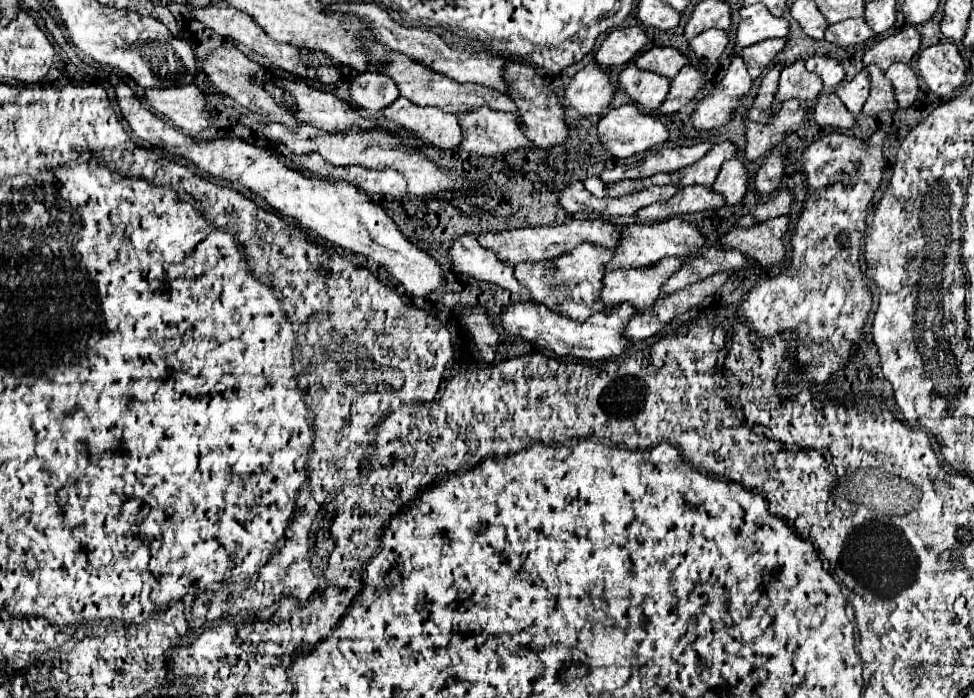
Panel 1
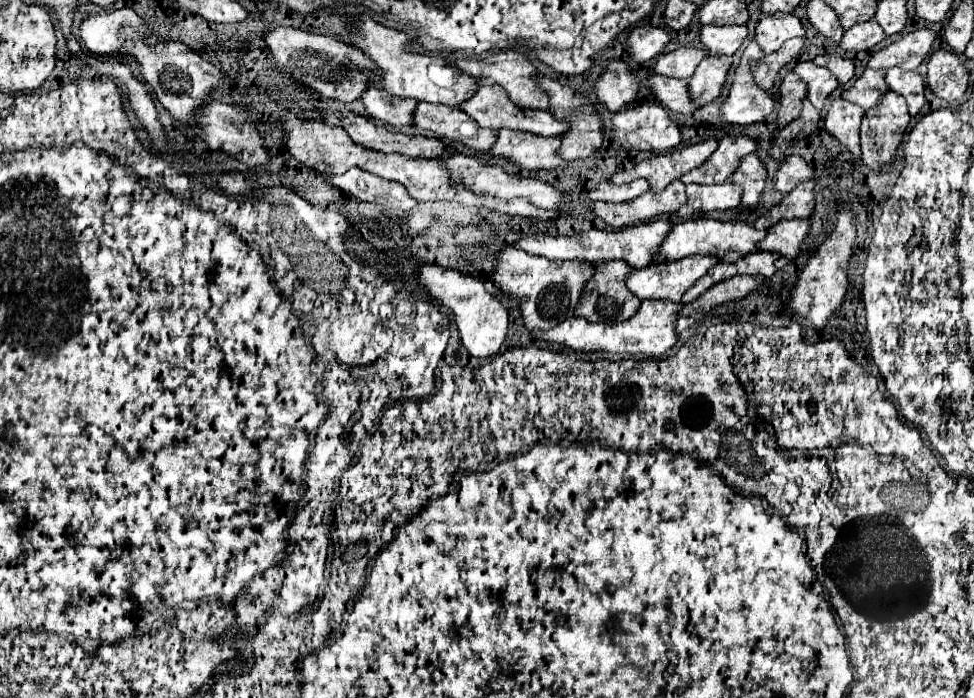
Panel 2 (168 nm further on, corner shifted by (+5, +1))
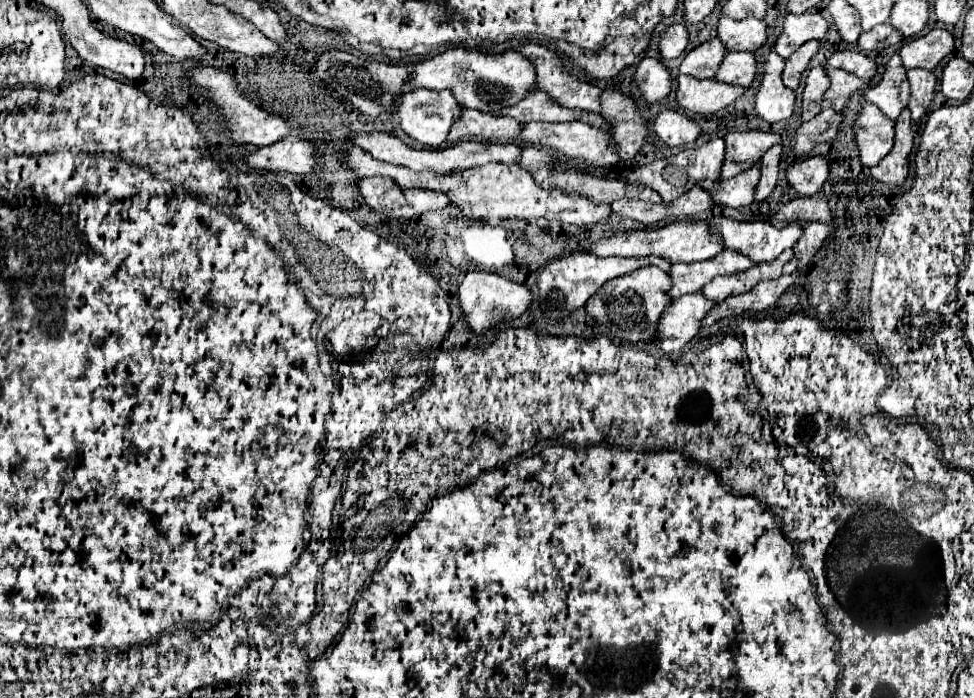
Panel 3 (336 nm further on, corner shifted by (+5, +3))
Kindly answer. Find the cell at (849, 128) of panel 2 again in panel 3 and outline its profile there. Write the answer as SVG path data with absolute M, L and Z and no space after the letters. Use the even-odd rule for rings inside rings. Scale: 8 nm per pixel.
M861 103L855 123L851 125L859 159L863 165L871 167L881 161L893 147L893 121L887 119L875 105Z

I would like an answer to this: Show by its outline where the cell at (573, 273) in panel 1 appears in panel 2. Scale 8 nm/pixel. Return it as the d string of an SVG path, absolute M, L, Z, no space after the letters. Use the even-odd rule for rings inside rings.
M607 261L607 263L599 263L597 265L597 277L593 277L593 281L589 281L589 285L585 285L585 293L581 297L581 301L577 303L575 315L577 317L585 317L587 321L599 321L599 323L617 323L617 321L627 321L631 319L641 301L629 293L625 281L631 273L631 267L625 265L625 261Z

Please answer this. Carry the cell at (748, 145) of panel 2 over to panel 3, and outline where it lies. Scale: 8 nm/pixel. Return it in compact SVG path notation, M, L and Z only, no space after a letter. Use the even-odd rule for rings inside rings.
M743 131L743 133L729 133L725 137L725 161L721 167L719 181L739 175L741 171L755 165L761 155L781 141L775 133L765 131Z

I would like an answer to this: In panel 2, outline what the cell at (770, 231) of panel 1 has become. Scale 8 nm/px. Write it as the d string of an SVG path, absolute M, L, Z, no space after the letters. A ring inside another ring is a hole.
M793 219L793 221L779 221L775 227L769 229L767 237L761 241L759 249L763 251L779 251L783 257L793 261L799 255L801 243L805 241L809 233L811 223L805 219Z

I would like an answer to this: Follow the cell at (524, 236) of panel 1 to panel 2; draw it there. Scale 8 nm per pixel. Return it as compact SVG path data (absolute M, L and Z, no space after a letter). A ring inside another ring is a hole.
M657 219L657 221L649 221L643 225L633 225L621 231L599 231L599 229L591 229L585 235L577 235L577 237L549 237L549 235L533 235L533 237L525 237L523 241L515 243L515 247L521 247L523 251L531 253L531 255L541 255L547 259L583 259L583 261L613 261L613 259L625 259L631 267L641 269L641 267L649 267L657 261L657 249L663 245L667 233L671 231L673 223L667 219Z

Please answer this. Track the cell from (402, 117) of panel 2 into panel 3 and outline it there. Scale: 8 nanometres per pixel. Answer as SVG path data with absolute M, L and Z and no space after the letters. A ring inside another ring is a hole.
M417 89L409 93L401 93L393 97L393 111L387 113L389 119L397 119L401 129L411 137L421 141L429 147L439 147L449 133L451 121L459 115L459 103L451 95L451 91L431 91L431 89Z

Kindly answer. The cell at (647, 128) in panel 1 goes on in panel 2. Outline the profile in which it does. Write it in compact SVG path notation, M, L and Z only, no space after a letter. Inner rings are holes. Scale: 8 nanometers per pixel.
M641 103L637 107L629 107L625 111L615 113L613 125L615 125L613 133L615 133L617 141L621 143L623 149L627 149L631 153L635 153L635 151L657 151L657 153L661 153L661 151L675 149L683 143L679 125L669 119L667 111L661 105L655 105L655 103Z

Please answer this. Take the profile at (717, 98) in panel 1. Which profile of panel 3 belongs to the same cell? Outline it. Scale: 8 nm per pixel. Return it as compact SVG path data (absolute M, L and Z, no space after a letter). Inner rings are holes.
M769 51L763 61L761 85L755 93L755 113L769 123L785 121L795 109L795 91L787 89L781 81L783 57Z

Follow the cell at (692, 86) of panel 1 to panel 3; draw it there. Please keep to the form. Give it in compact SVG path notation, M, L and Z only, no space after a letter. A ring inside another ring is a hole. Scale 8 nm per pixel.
M727 53L713 79L729 85L749 87L755 73L757 73L757 67L755 67L753 53Z

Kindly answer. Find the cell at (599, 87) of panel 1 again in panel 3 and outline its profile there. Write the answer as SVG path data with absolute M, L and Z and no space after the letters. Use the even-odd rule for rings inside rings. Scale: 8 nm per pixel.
M645 57L645 59L639 61L639 65L635 69L633 85L639 89L641 97L647 103L655 103L655 101L669 95L669 91L671 91L671 73L665 69L665 65L661 61Z

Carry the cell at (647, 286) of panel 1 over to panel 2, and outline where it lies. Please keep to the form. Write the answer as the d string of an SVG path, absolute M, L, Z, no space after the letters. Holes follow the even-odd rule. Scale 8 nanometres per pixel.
M693 255L663 265L633 269L627 287L639 299L671 299L679 303L683 293L717 263L717 257Z

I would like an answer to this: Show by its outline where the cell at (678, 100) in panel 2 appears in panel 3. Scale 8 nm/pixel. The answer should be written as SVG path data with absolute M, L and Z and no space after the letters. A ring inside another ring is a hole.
M679 75L675 79L677 105L691 113L715 113L731 105L739 95L743 95L743 87L717 83L713 79L693 79L689 75Z

